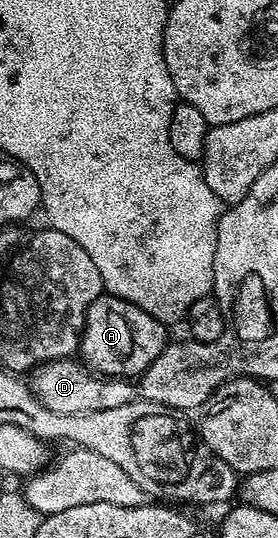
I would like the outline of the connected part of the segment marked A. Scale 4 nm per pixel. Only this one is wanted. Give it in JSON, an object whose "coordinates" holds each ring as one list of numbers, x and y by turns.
{"coordinates":[[103,293,86,311,86,324,82,327,82,342,80,344,80,359,89,370,111,377,138,377,143,371,160,357,160,353,168,342,167,324,161,323,156,317,144,313,136,305,132,305,123,299,117,299,115,295]]}

